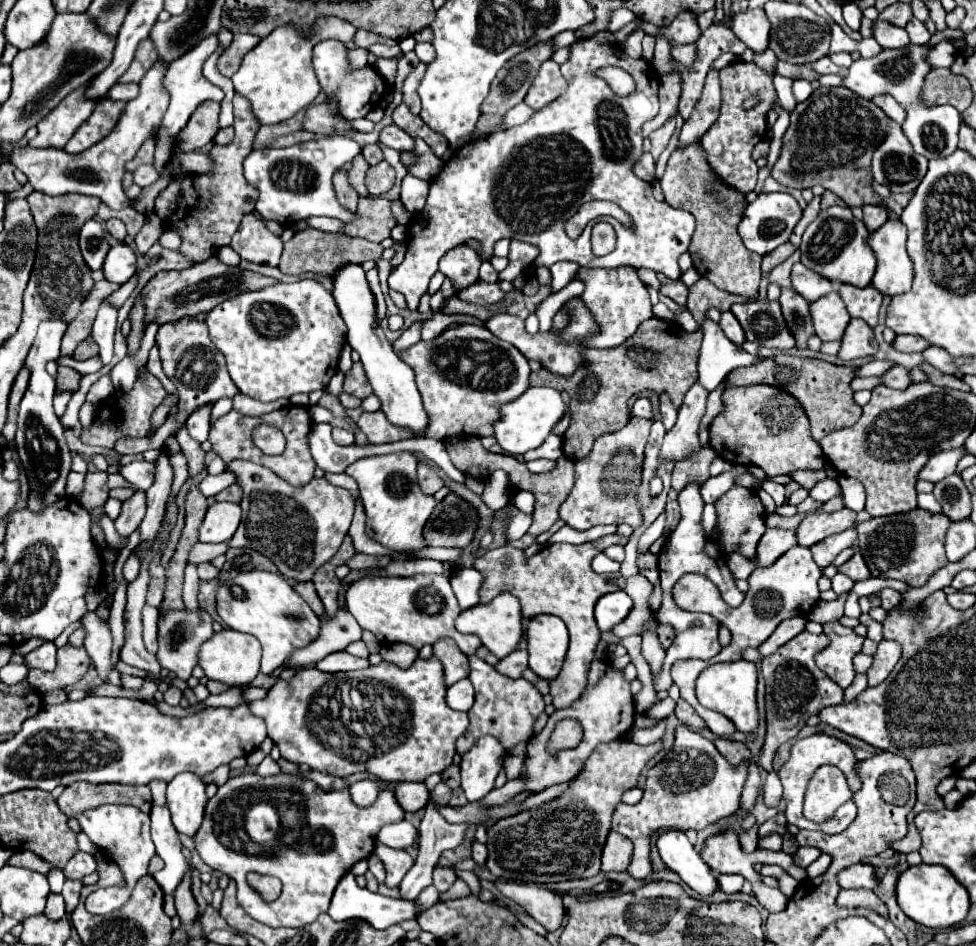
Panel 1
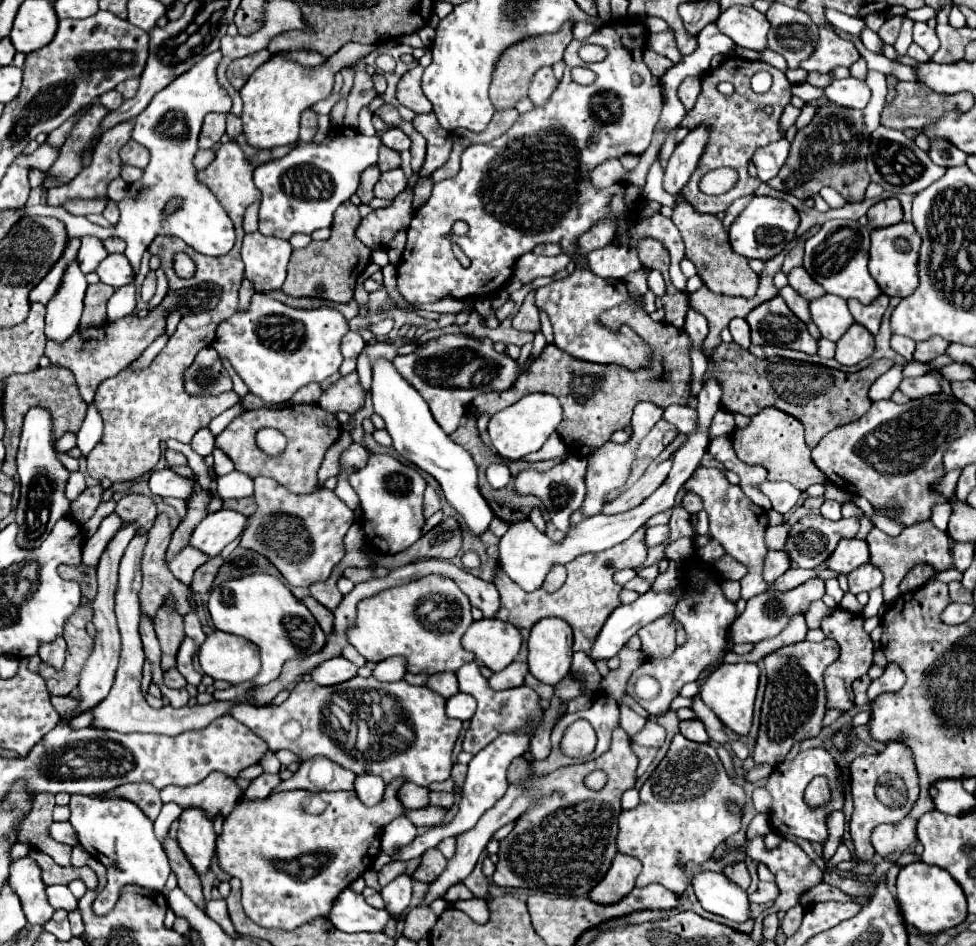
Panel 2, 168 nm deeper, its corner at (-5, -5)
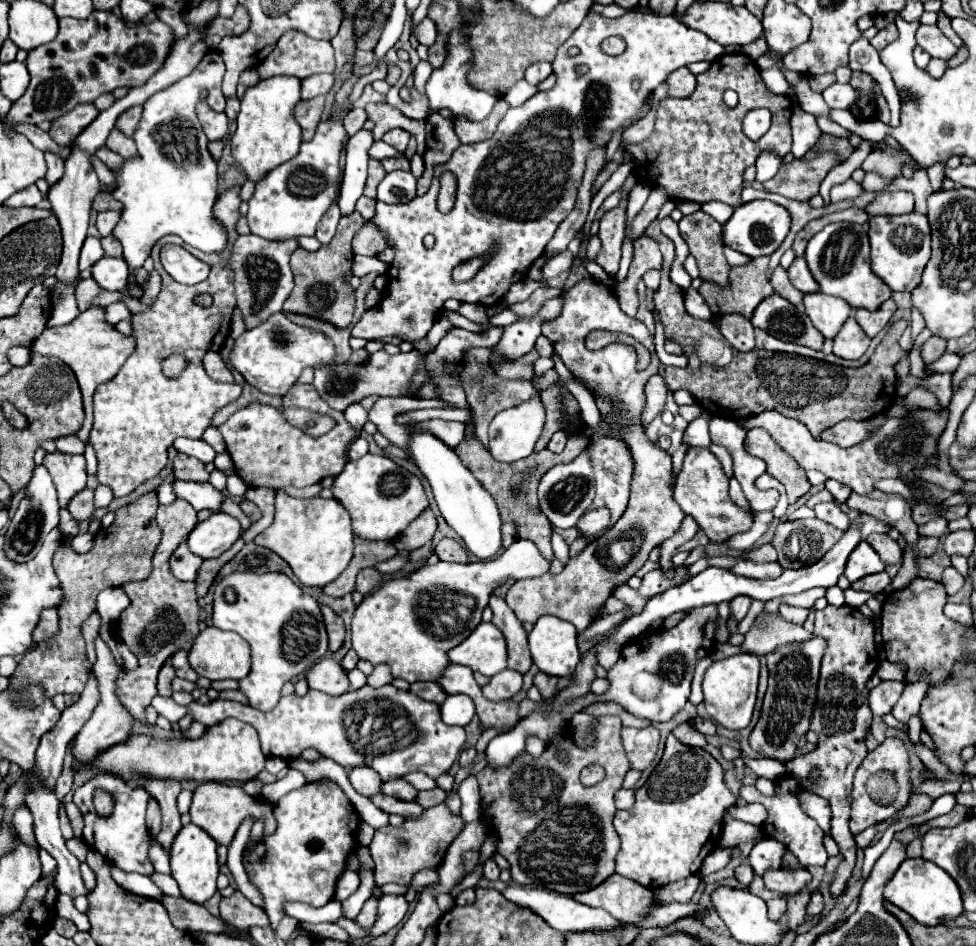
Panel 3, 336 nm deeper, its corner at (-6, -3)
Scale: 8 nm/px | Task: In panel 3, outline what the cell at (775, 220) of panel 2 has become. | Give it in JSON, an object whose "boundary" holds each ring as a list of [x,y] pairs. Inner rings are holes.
{"boundary":[[[772,201],[742,203],[740,207],[734,209],[734,215],[724,225],[724,243],[752,259],[762,255],[772,255],[786,239],[790,225],[792,225],[790,213],[778,203],[772,203]]]}

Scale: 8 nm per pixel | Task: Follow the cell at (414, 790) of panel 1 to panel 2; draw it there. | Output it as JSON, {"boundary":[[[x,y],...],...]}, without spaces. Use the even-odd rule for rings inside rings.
{"boundary":[[[411,781],[403,783],[403,787],[397,791],[397,797],[405,809],[421,809],[429,805],[429,789],[419,787]]]}

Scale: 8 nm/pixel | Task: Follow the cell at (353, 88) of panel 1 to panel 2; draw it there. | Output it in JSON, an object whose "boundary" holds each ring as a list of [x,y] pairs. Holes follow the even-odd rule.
{"boundary":[[[363,107],[361,109],[361,113],[359,113],[359,133],[363,133],[363,135],[375,135],[377,131],[375,131],[375,127],[373,127],[373,123],[371,123],[371,111],[367,109],[367,107]]]}

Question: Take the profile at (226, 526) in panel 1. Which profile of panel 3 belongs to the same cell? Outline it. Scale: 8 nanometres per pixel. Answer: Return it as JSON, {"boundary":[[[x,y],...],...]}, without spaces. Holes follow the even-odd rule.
{"boundary":[[[214,513],[198,523],[188,537],[188,547],[202,559],[220,557],[240,537],[240,521],[228,513]]]}

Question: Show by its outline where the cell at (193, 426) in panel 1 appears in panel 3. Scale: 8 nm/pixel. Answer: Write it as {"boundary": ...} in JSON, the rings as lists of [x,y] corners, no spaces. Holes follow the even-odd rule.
{"boundary":[[[176,439],[174,447],[180,453],[186,453],[186,455],[200,459],[202,463],[212,463],[214,457],[216,457],[216,451],[202,439]]]}

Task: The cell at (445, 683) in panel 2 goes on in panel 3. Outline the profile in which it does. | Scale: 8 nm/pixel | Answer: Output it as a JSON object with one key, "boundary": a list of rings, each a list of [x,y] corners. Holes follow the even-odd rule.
{"boundary":[[[412,683],[410,685],[410,691],[416,693],[418,697],[422,697],[426,701],[434,701],[438,705],[442,705],[444,699],[448,697],[446,691],[438,683]]]}

